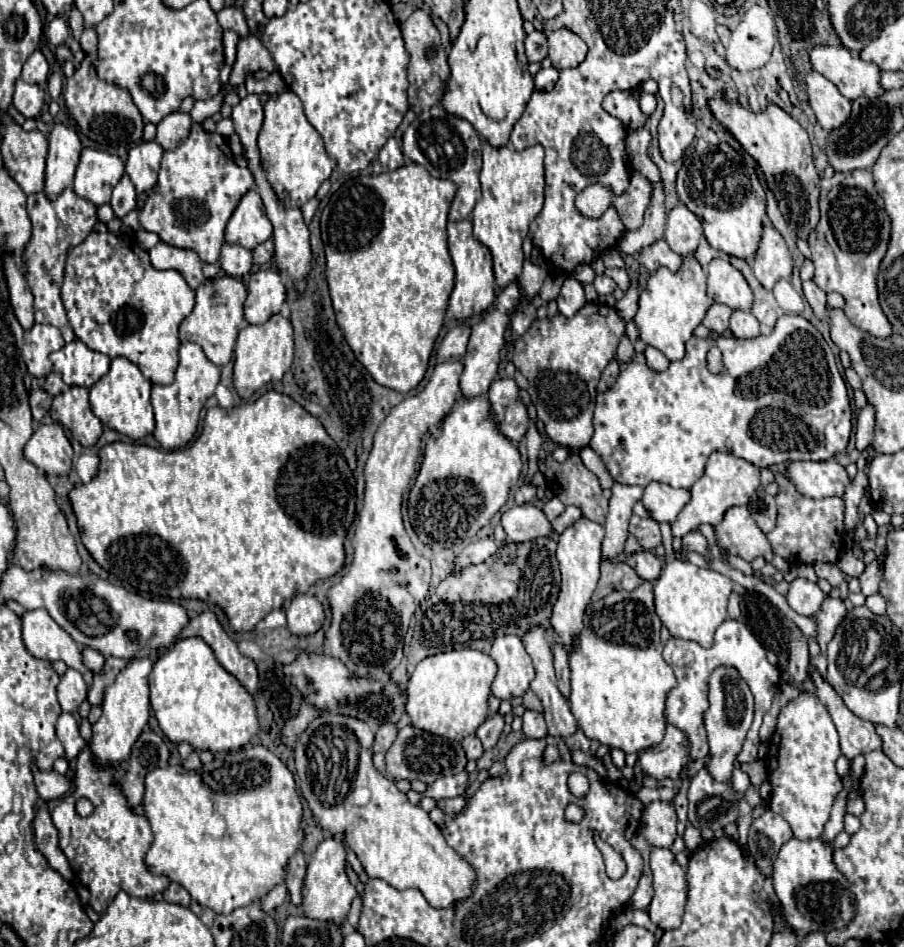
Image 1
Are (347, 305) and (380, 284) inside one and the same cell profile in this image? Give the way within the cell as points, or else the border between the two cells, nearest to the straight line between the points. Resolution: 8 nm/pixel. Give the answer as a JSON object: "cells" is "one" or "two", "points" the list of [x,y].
{"cells":"one","points":[[367,304]]}

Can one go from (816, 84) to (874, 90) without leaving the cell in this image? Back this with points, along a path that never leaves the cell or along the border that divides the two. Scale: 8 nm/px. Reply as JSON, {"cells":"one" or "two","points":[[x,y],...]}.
{"cells":"two","points":[[812,70],[829,79],[839,89],[841,95],[852,102]]}

